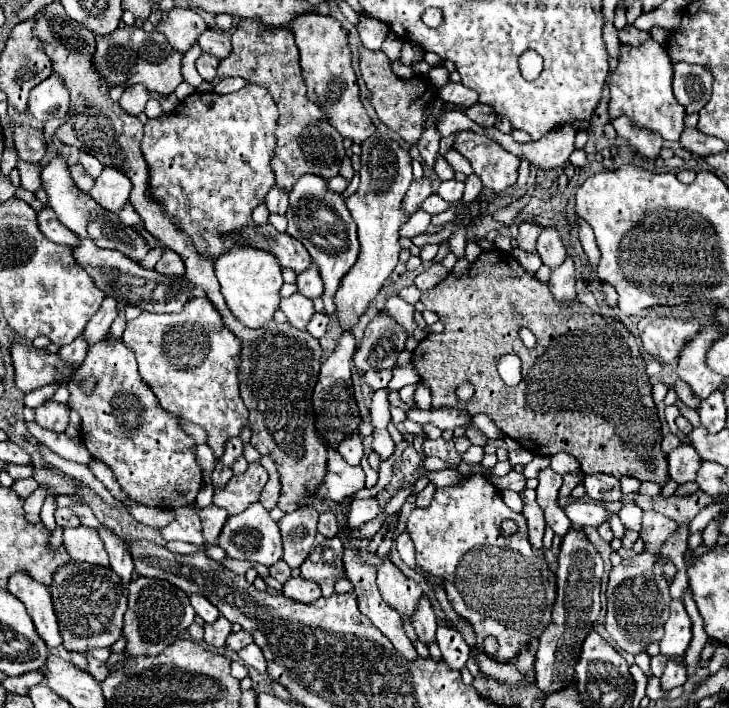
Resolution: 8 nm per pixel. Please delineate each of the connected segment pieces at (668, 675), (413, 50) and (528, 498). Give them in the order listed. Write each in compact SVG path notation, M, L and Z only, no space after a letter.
M668 660L666 662L666 668L664 668L664 674L660 678L662 682L662 688L664 690L670 690L670 688L676 688L676 686L682 686L686 682L686 662L676 662L676 660Z
M406 42L404 44L404 48L402 48L402 56L400 56L400 64L404 64L404 66L410 66L412 64L412 60L416 58L416 56L422 56L424 52L416 46L416 44L410 44L410 42Z
M524 488L520 492L520 498L524 502L522 514L528 522L528 540L534 548L542 548L542 538L544 538L544 528L546 528L546 520L544 520L544 512L536 502L536 490Z

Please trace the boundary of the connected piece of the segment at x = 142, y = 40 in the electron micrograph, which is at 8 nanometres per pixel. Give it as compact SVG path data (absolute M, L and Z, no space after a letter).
M124 26L116 28L116 32L96 36L98 48L94 54L96 68L102 70L102 76L108 80L110 86L116 84L144 84L152 92L172 94L176 86L184 80L182 76L182 58L184 54L172 54L172 46L168 44L166 36L160 32L146 32L138 26Z

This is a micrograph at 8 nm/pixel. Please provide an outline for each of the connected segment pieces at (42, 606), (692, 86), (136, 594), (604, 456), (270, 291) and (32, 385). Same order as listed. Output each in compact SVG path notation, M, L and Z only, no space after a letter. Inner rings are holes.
M16 572L10 576L8 592L14 594L20 602L24 602L28 614L34 620L34 626L38 634L44 638L44 642L50 648L56 648L62 644L62 636L58 630L56 614L52 608L52 596L50 590L44 584L38 584L36 580L30 580L24 572Z
M676 62L674 64L674 96L686 108L688 114L700 112L710 100L712 74L698 64Z
M136 578L128 584L128 610L124 614L124 636L128 638L126 660L148 654L154 656L162 652L170 642L178 638L180 632L188 630L194 622L194 608L188 600L188 594L176 588L166 580L154 578Z
M492 248L492 250L486 250L478 256L478 260L468 268L472 270L472 276L468 274L462 274L460 278L456 278L454 274L448 274L446 280L442 280L438 286L434 286L432 290L426 290L422 292L422 298L420 302L428 308L428 310L436 310L440 314L440 320L446 322L446 330L442 334L430 334L428 338L424 338L418 348L414 350L412 354L412 364L416 368L416 372L420 374L420 378L430 386L432 390L432 408L460 408L460 410L466 410L470 416L476 416L480 412L484 412L486 416L490 416L494 420L494 424L502 430L502 434L510 436L512 440L520 440L518 444L524 448L524 450L530 450L534 456L554 456L558 452L568 452L572 456L576 456L580 460L580 466L582 466L582 472L584 474L598 474L598 472L604 472L604 474L610 474L610 476L616 476L616 478L622 478L622 476L634 476L638 478L640 482L644 480L652 480L660 486L664 486L668 480L670 480L670 474L668 474L668 460L666 460L666 454L662 452L662 426L660 426L660 420L658 420L658 414L656 414L656 404L652 400L652 384L650 384L650 378L646 374L646 362L640 354L640 344L638 340L628 332L628 328L614 320L612 318L606 318L606 316L600 316L596 312L592 312L588 306L584 306L582 302L578 300L572 300L572 302L560 302L552 296L548 284L540 282L536 278L534 272L528 272L524 270L518 260L508 254L508 252L502 252L498 248ZM512 310L518 310L518 316L512 314ZM520 326L528 326L528 330L532 330L538 338L538 346L534 350L528 350L522 340L518 338L518 330ZM502 354L518 354L520 360L522 360L522 382L518 386L512 386L508 388L502 378L498 376L498 370L496 370L496 364L498 364L498 358ZM462 382L470 382L474 386L474 398L468 400L468 402L462 402L458 396L456 396L456 388L462 384Z
M234 248L216 260L214 270L230 312L246 328L262 328L268 320L274 318L274 312L280 308L280 288L284 280L282 268L278 260L270 256L270 252L256 248Z
M12 340L10 344L10 354L14 364L16 386L24 394L38 390L46 384L60 382L60 386L64 386L76 374L76 368L70 362L62 362L58 354L50 354L48 350L40 350L34 346L18 344L16 340Z

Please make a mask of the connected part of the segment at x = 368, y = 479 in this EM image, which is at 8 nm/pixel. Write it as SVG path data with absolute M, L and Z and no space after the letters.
M364 455L364 457L362 458L360 462L360 466L362 466L362 469L366 476L365 477L365 487L372 488L378 482L378 473L369 466L367 458L368 456Z

